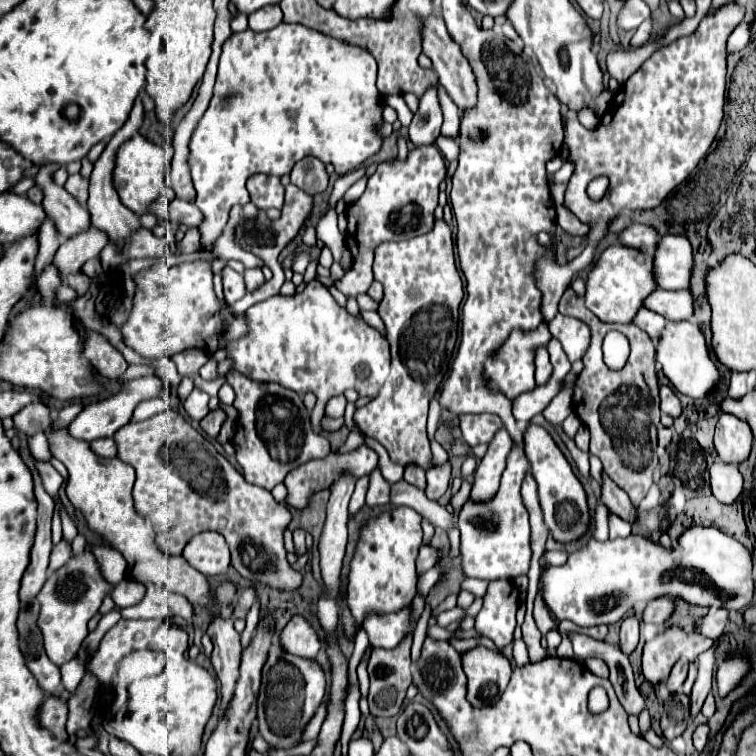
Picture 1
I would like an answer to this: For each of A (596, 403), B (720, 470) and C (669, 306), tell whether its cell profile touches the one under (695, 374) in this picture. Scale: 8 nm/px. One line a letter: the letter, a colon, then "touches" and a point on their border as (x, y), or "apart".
A: touches (655, 354)
B: apart
C: touches (678, 321)

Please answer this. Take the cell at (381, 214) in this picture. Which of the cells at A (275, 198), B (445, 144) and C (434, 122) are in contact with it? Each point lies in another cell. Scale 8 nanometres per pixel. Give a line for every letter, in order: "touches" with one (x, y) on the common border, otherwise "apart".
A: apart
B: touches (440, 152)
C: touches (424, 145)

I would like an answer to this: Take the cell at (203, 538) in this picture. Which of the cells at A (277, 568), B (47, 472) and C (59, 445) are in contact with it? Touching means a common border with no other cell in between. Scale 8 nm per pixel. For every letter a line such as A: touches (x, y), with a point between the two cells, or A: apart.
A: touches (212, 531)
B: apart
C: touches (192, 566)

